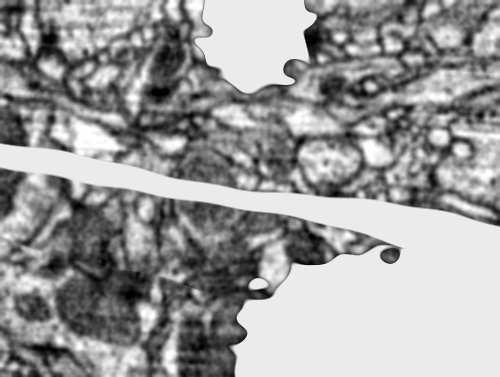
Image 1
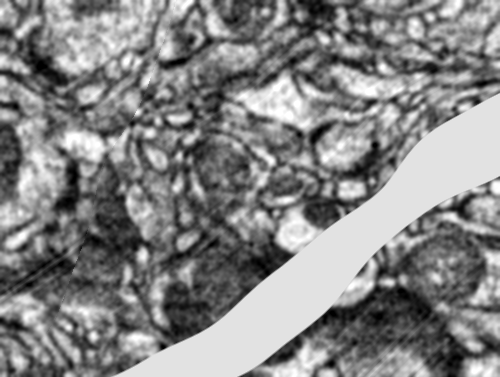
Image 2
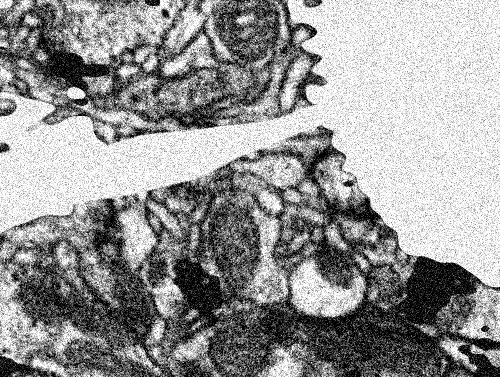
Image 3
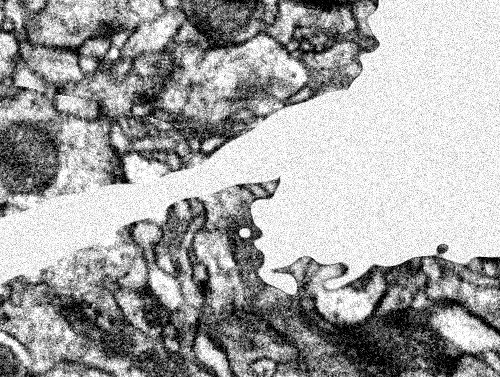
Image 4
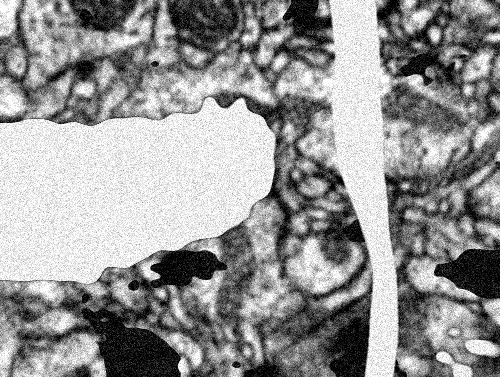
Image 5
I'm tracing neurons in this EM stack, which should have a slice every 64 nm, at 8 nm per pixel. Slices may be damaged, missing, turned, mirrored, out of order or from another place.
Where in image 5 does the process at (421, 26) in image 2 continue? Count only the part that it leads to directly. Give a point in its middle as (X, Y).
(415, 24)

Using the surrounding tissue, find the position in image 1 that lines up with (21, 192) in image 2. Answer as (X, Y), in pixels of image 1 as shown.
(21, 211)

